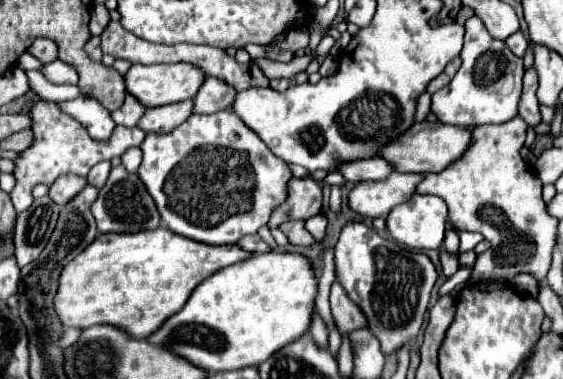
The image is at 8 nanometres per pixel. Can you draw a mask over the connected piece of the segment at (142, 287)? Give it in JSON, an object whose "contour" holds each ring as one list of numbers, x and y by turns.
{"contour":[[158,227,152,231,138,233,106,233,98,235,82,255,78,255,72,263,68,263,62,271,58,295,54,299,58,307,58,315,62,315,64,327,92,327,98,323,110,323,136,339,148,339,158,331,178,309,186,303,190,293,198,283,210,277,214,271,246,261,252,253,240,249,238,245,206,245,172,233,166,227]]}

